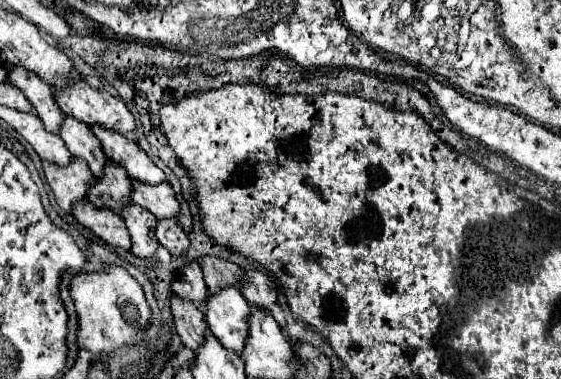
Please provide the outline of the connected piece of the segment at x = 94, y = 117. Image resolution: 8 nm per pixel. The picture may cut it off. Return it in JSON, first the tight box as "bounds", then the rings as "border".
{"bounds":[55,79,135,141],"border":[[[83,79],[77,85],[63,87],[55,91],[55,99],[59,101],[63,113],[75,117],[85,125],[105,125],[105,129],[113,129],[123,137],[131,137],[135,141],[135,117],[127,109],[127,105],[107,91],[95,91]]]}

